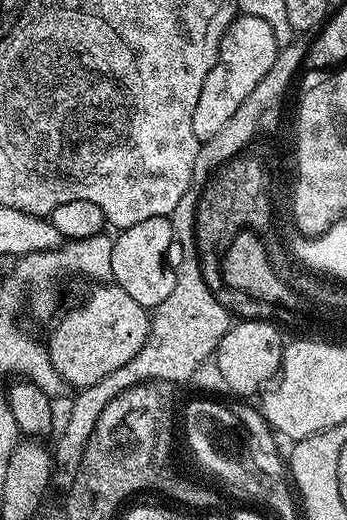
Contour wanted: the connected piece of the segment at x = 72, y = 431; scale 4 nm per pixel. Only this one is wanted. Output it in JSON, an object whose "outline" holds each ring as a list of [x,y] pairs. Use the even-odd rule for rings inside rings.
{"outline":[[[295,41],[279,50],[276,61],[272,61],[272,69],[264,73],[264,77],[248,93],[248,97],[240,104],[240,109],[232,113],[228,125],[216,133],[216,137],[205,140],[198,148],[196,165],[192,169],[192,181],[180,197],[176,209],[168,218],[172,225],[172,233],[177,250],[182,250],[182,260],[178,267],[173,268],[176,277],[176,285],[172,285],[172,293],[168,293],[165,301],[160,301],[158,307],[153,308],[150,316],[150,332],[136,357],[128,361],[128,365],[120,365],[108,373],[96,385],[81,388],[78,395],[70,403],[70,412],[66,415],[66,424],[57,432],[58,440],[52,443],[54,456],[54,477],[52,480],[55,488],[69,489],[72,481],[76,481],[80,461],[84,457],[86,442],[90,439],[92,429],[96,429],[96,421],[100,419],[100,413],[112,397],[124,393],[124,389],[135,387],[137,383],[168,383],[177,385],[185,379],[190,379],[202,367],[206,358],[217,352],[224,333],[228,333],[232,326],[232,314],[213,295],[212,290],[204,283],[198,264],[197,245],[195,243],[194,222],[197,215],[197,203],[202,189],[218,168],[225,165],[232,158],[243,153],[250,144],[259,137],[265,136],[265,131],[270,131],[278,123],[282,115],[282,102],[290,91],[290,82],[298,70],[301,72],[306,58],[307,44]]]}

